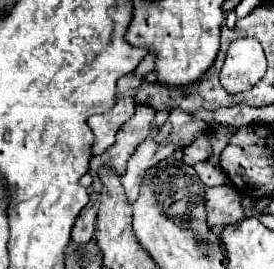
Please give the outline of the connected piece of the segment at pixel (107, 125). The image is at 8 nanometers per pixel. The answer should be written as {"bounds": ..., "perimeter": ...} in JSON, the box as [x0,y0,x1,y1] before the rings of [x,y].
{"bounds":[89,74,141,154],"perimeter":[[[127,74],[119,80],[117,88],[117,104],[111,112],[107,114],[99,114],[99,116],[91,116],[89,128],[95,134],[95,146],[93,146],[93,154],[103,154],[107,148],[111,148],[115,144],[115,134],[119,132],[119,128],[133,116],[135,112],[135,104],[133,104],[133,92],[137,92],[137,84],[141,84],[141,76],[135,74]]]}

